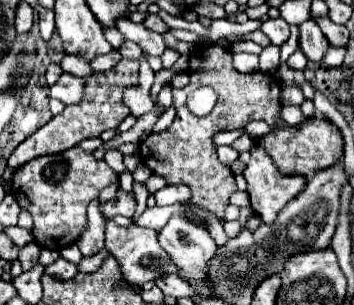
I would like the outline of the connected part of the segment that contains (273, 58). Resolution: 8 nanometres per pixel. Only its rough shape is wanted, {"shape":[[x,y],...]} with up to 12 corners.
{"shape":[[266,47],[260,53],[260,71],[274,75],[280,65],[280,49]]}

